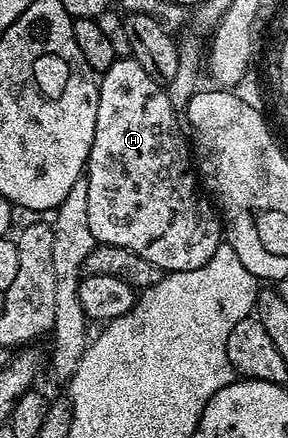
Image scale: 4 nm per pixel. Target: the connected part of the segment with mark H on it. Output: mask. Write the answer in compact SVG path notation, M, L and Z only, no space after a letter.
M131 57L117 58L99 79L94 143L83 174L87 181L87 225L91 225L97 242L131 249L131 253L147 257L151 265L165 273L207 265L223 242L222 220L199 186L191 147L183 127L181 132L177 124L177 115L179 119L178 108L171 105L168 90L153 79L139 61Z

